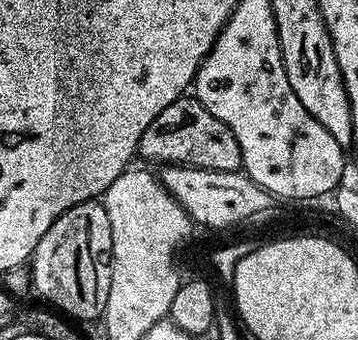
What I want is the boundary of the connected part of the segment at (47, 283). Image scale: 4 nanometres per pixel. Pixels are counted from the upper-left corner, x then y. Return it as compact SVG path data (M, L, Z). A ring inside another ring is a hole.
M93 200L83 202L70 208L38 240L38 248L32 253L30 259L30 282L36 290L57 311L63 312L69 319L96 318L103 315L106 300L110 292L110 276L112 275L112 233L110 232L110 216L106 216L103 201Z

